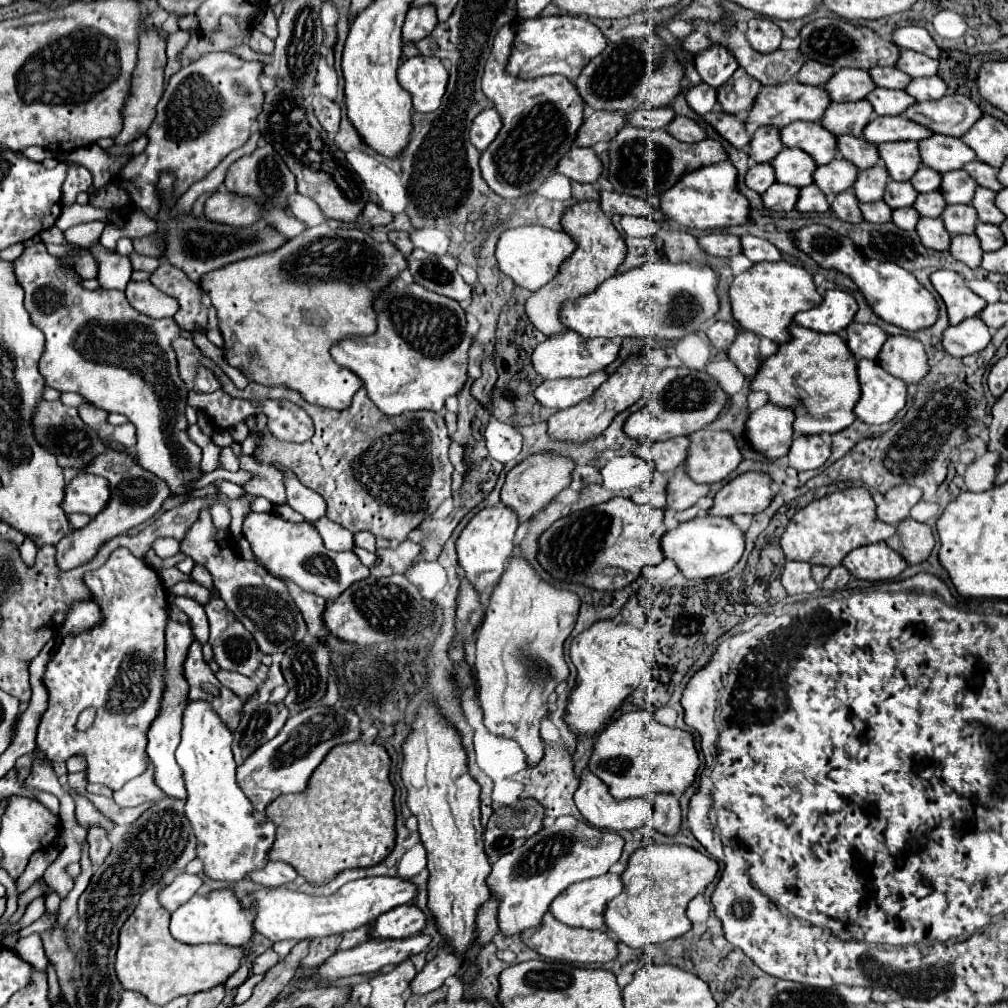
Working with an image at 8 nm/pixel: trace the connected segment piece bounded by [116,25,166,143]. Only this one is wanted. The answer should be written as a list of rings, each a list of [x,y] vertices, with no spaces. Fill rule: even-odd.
[[[148,25],[148,31],[144,33],[144,37],[140,37],[140,61],[138,61],[136,71],[134,71],[132,93],[130,93],[126,107],[124,107],[124,129],[116,137],[116,143],[130,143],[130,141],[138,139],[140,135],[144,135],[146,129],[150,127],[150,121],[156,115],[154,107],[162,97],[164,67],[166,67],[166,41],[162,37],[158,37],[156,27]]]

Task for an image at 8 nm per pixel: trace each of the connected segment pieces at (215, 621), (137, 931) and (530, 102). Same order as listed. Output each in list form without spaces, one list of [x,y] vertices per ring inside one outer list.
[[[194,565],[190,577],[194,577],[194,581],[202,587],[206,587],[210,591],[210,601],[208,605],[204,607],[206,609],[206,615],[208,615],[208,625],[210,625],[210,637],[208,637],[208,643],[212,645],[212,651],[214,651],[214,661],[220,665],[220,669],[226,669],[226,671],[236,671],[240,675],[246,675],[246,677],[252,677],[260,665],[260,653],[258,653],[258,645],[252,637],[252,633],[234,617],[232,611],[226,609],[224,601],[220,601],[218,595],[212,595],[212,575],[202,569],[202,565]]]
[[[168,875],[142,893],[134,913],[120,929],[120,947],[116,953],[116,973],[124,989],[140,991],[150,1003],[156,1005],[164,1005],[180,995],[194,995],[226,983],[226,979],[234,975],[246,955],[242,947],[230,947],[222,943],[186,945],[176,941],[168,929],[170,913],[158,901],[158,893],[166,881]]]
[[[514,21],[506,23],[496,33],[494,47],[482,77],[482,91],[494,103],[504,127],[500,129],[496,141],[486,151],[482,151],[480,169],[488,187],[504,199],[516,199],[536,191],[540,181],[544,181],[544,177],[556,169],[556,161],[560,161],[560,157],[574,145],[576,131],[582,125],[584,109],[584,101],[576,87],[562,75],[520,79],[506,71],[514,37]]]

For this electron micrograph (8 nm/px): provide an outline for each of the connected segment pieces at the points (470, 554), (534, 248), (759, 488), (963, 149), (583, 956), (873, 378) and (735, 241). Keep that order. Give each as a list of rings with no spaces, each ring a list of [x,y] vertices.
[[[502,503],[496,507],[482,509],[472,517],[472,521],[466,525],[462,535],[456,541],[456,551],[458,551],[458,565],[464,571],[464,579],[468,579],[476,593],[482,595],[486,587],[492,587],[500,581],[502,573],[506,571],[506,563],[514,551],[514,533],[518,529],[516,513],[508,511]]]
[[[528,225],[528,227],[508,229],[500,235],[498,247],[496,247],[496,259],[498,259],[500,271],[512,277],[516,285],[530,291],[538,291],[558,275],[560,265],[574,253],[574,249],[576,249],[576,243],[572,241],[572,237],[568,237],[568,233],[554,231],[540,225]]]
[[[758,471],[742,473],[716,493],[710,515],[732,517],[736,513],[752,513],[752,515],[760,513],[774,499],[770,485],[772,479],[768,473]]]
[[[938,133],[918,141],[918,149],[920,149],[922,165],[926,165],[938,173],[962,169],[964,163],[968,163],[976,157],[972,153],[972,149],[968,149],[968,145],[964,145],[960,139],[938,135]]]
[[[550,911],[542,917],[542,923],[540,923],[538,929],[522,931],[520,939],[528,947],[538,951],[540,955],[550,957],[550,959],[558,959],[558,961],[566,961],[566,963],[606,963],[606,961],[612,961],[618,953],[616,941],[612,941],[604,931],[592,931],[592,929],[562,925],[558,919],[552,917]]]
[[[858,361],[858,379],[862,397],[854,407],[860,421],[870,425],[890,423],[906,405],[906,385],[890,373],[884,373],[876,361]]]
[[[708,233],[698,237],[698,247],[712,257],[732,257],[740,253],[740,239],[728,233]]]

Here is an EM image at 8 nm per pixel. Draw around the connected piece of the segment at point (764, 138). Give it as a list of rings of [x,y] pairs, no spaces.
[[[756,129],[756,133],[752,135],[746,153],[750,155],[752,161],[756,163],[770,163],[772,157],[776,157],[776,153],[780,153],[782,145],[780,145],[780,135],[778,129]]]

